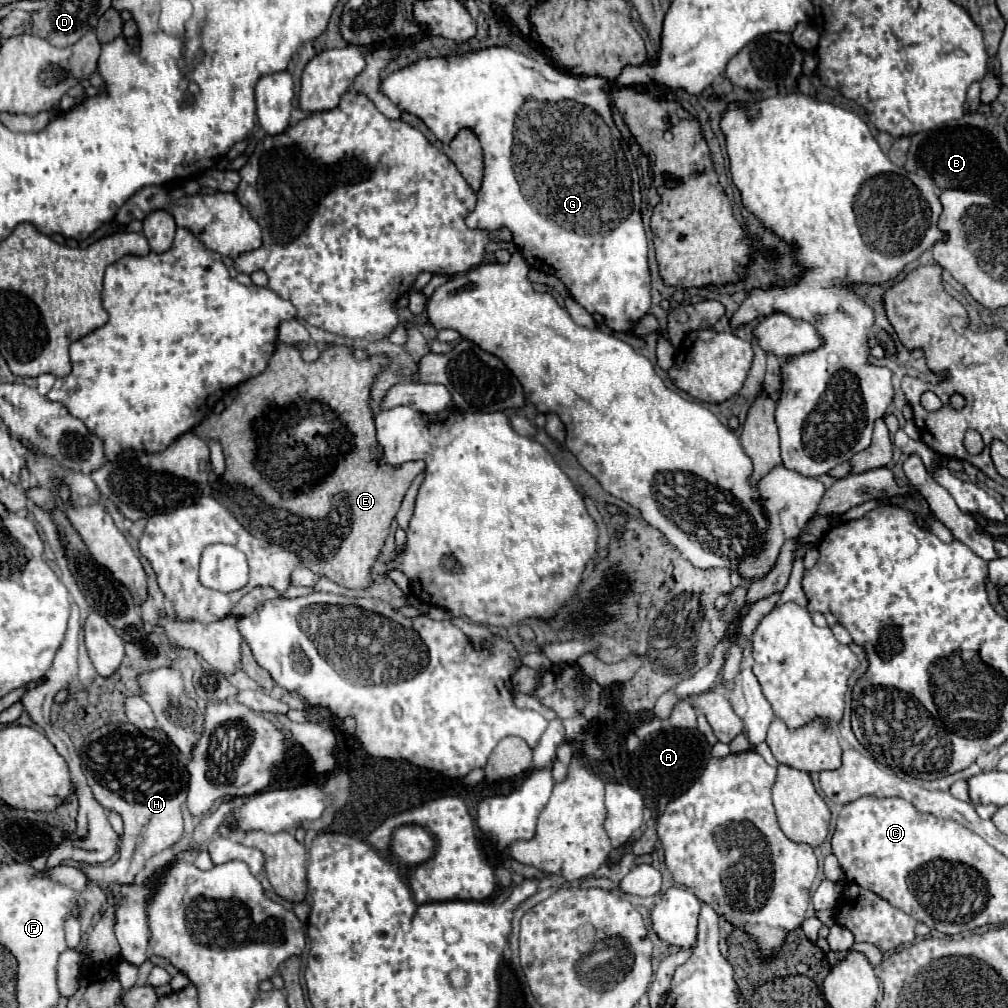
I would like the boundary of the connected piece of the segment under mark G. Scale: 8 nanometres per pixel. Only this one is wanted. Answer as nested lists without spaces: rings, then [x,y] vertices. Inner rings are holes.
[[[485,48],[479,52],[469,52],[469,54],[455,54],[455,56],[437,56],[437,58],[421,58],[411,66],[405,66],[387,78],[381,80],[381,92],[401,110],[415,114],[425,122],[425,126],[441,140],[443,144],[449,144],[453,136],[461,128],[471,128],[481,144],[483,144],[484,176],[481,187],[477,192],[477,206],[475,210],[467,216],[467,226],[469,228],[483,228],[483,230],[499,230],[501,226],[507,226],[513,234],[513,242],[523,254],[523,258],[529,262],[531,268],[537,268],[541,272],[547,272],[551,276],[557,276],[567,290],[571,292],[573,300],[581,304],[589,314],[601,314],[605,318],[605,324],[617,332],[631,332],[631,326],[641,320],[641,316],[647,314],[651,306],[651,272],[647,264],[647,236],[643,230],[641,214],[641,187],[639,175],[633,156],[629,152],[629,146],[621,140],[619,130],[613,124],[611,118],[611,98],[609,98],[609,84],[603,78],[587,78],[587,76],[571,76],[559,72],[551,62],[537,62],[521,52],[515,52],[511,48]],[[563,100],[573,100],[577,104],[583,104],[587,108],[579,106],[563,106]]]

